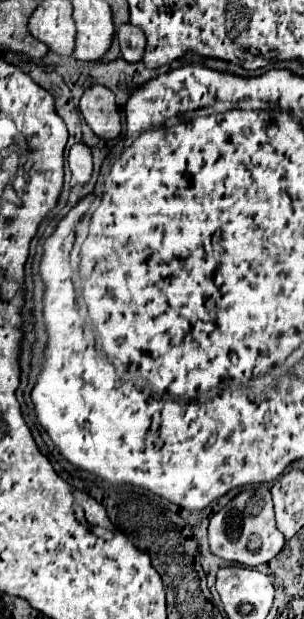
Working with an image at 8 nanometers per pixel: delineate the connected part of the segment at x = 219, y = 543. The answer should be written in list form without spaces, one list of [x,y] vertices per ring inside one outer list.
[[[265,486],[247,488],[239,496],[235,496],[227,506],[223,506],[211,518],[209,544],[215,556],[245,566],[259,566],[269,562],[273,556],[277,556],[285,544],[285,536],[275,526],[269,488]]]

